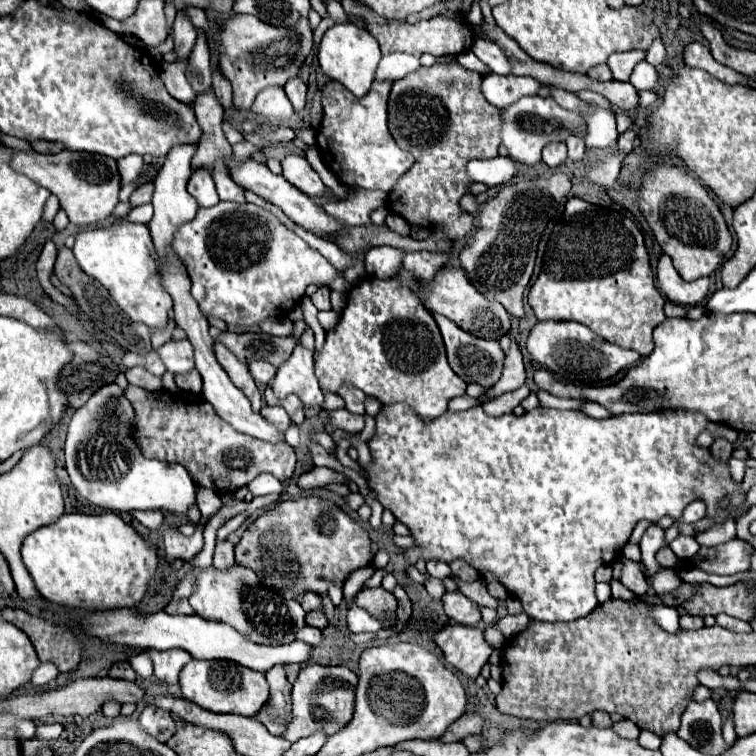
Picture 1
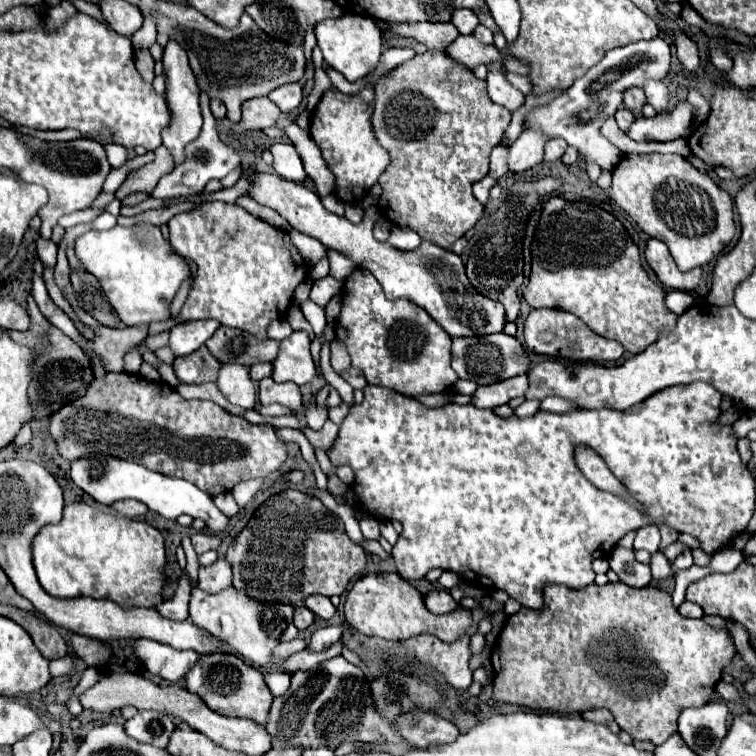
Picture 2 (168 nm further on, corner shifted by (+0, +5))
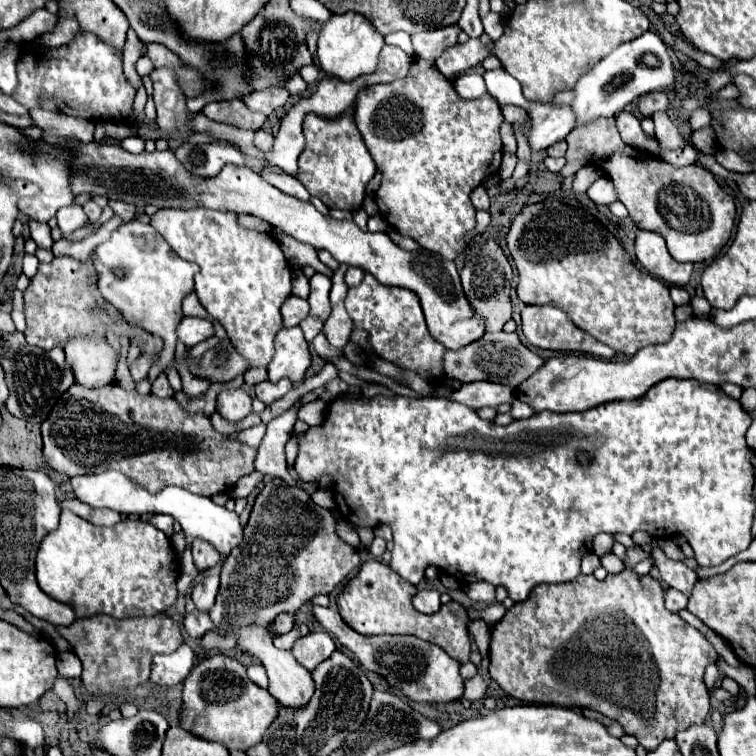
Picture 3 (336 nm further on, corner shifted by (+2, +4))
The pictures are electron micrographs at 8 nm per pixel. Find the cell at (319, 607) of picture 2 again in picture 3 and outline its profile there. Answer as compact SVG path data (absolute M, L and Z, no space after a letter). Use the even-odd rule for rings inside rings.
M314 607L314 617L332 637L336 637L348 651L356 655L358 663L366 671L382 675L392 687L398 687L406 699L416 703L448 703L462 697L464 681L458 673L460 663L454 661L444 649L414 635L360 635L342 621L338 611L328 607Z

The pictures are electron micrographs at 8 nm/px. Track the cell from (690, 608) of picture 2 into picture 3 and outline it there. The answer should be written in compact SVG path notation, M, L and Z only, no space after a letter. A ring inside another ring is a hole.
M666 589L666 609L672 611L672 613L678 613L680 609L686 609L686 603L688 599L684 597L684 593L676 591L676 589Z

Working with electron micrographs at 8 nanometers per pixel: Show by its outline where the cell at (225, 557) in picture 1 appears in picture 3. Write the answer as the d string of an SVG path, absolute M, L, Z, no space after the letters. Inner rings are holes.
M210 573L210 575L206 575L200 583L196 583L196 585L192 587L190 597L192 597L196 609L204 609L204 611L210 611L210 609L212 609L214 597L216 597L216 593L218 593L218 585L220 585L218 575L216 575L216 573Z

